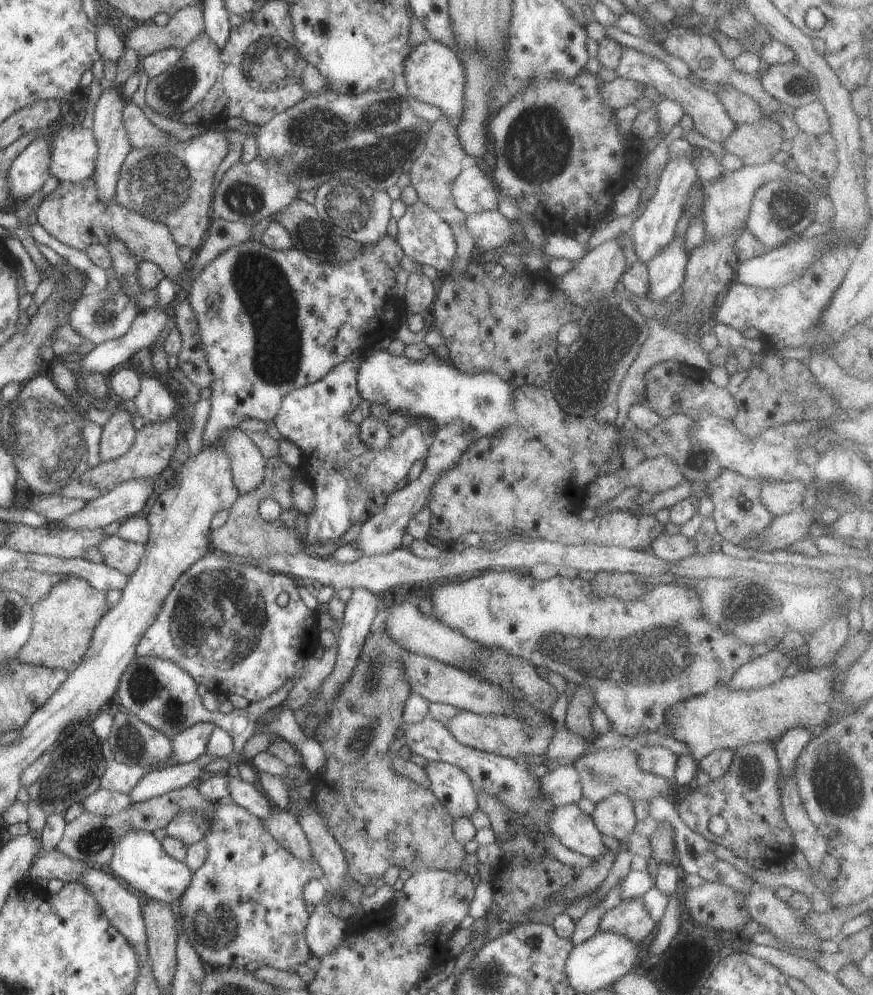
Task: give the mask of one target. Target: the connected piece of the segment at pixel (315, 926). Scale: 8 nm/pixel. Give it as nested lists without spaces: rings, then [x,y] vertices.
[[[327,888],[325,889],[321,901],[314,905],[304,930],[310,954],[318,959],[327,956],[327,952],[331,952],[333,948],[337,948],[344,938],[345,920],[335,918],[327,908],[327,902],[335,897]]]

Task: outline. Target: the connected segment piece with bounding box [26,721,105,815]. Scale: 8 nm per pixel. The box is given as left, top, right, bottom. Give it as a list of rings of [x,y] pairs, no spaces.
[[[90,722],[71,724],[71,730],[67,728],[63,736],[65,738],[61,738],[61,742],[57,742],[57,746],[50,749],[51,760],[43,774],[26,787],[29,803],[33,802],[45,815],[61,814],[61,811],[72,804],[83,802],[83,798],[100,788],[99,782],[105,768],[101,754],[102,740],[93,734]]]

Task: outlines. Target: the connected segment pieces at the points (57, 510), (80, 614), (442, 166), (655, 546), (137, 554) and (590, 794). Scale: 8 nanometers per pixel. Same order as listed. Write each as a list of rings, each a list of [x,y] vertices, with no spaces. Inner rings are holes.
[[[29,493],[23,501],[23,507],[28,507],[35,514],[47,518],[47,523],[63,520],[65,516],[79,512],[85,504],[87,504],[85,500],[60,497],[56,494],[34,495]]]
[[[82,578],[58,580],[41,599],[31,605],[31,632],[27,642],[19,648],[16,659],[23,664],[38,664],[50,669],[63,669],[70,673],[83,658],[93,628],[109,609],[105,593],[95,590]]]
[[[444,116],[430,122],[425,148],[423,148],[423,152],[417,156],[417,160],[408,170],[409,182],[413,190],[415,190],[418,200],[423,202],[425,206],[429,206],[431,210],[435,210],[453,232],[456,248],[455,258],[453,258],[453,264],[451,264],[451,268],[447,272],[451,278],[457,278],[459,274],[465,272],[465,268],[467,268],[467,264],[471,260],[471,250],[475,245],[470,232],[465,228],[466,215],[453,204],[451,198],[453,180],[457,178],[457,175],[468,162],[465,151],[461,148],[457,136],[455,136],[455,130],[454,123]]]
[[[680,533],[663,534],[654,538],[649,546],[651,553],[665,562],[679,562],[696,552],[696,544],[693,537],[687,538]]]
[[[115,535],[105,537],[99,542],[98,551],[103,557],[103,563],[109,568],[129,576],[137,568],[144,553],[144,545],[129,542]]]
[[[629,747],[621,748],[599,748],[588,755],[581,755],[575,759],[572,767],[579,775],[580,790],[583,798],[593,803],[607,798],[611,794],[625,794],[634,804],[637,800],[650,801],[656,796],[670,799],[675,786],[672,781],[661,778],[659,775],[643,772],[637,766],[636,753]]]

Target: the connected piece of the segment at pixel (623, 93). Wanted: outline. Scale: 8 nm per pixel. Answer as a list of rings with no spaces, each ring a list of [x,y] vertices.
[[[616,77],[611,82],[604,82],[601,85],[599,96],[607,108],[617,111],[632,104],[642,96],[641,86],[631,79]]]

